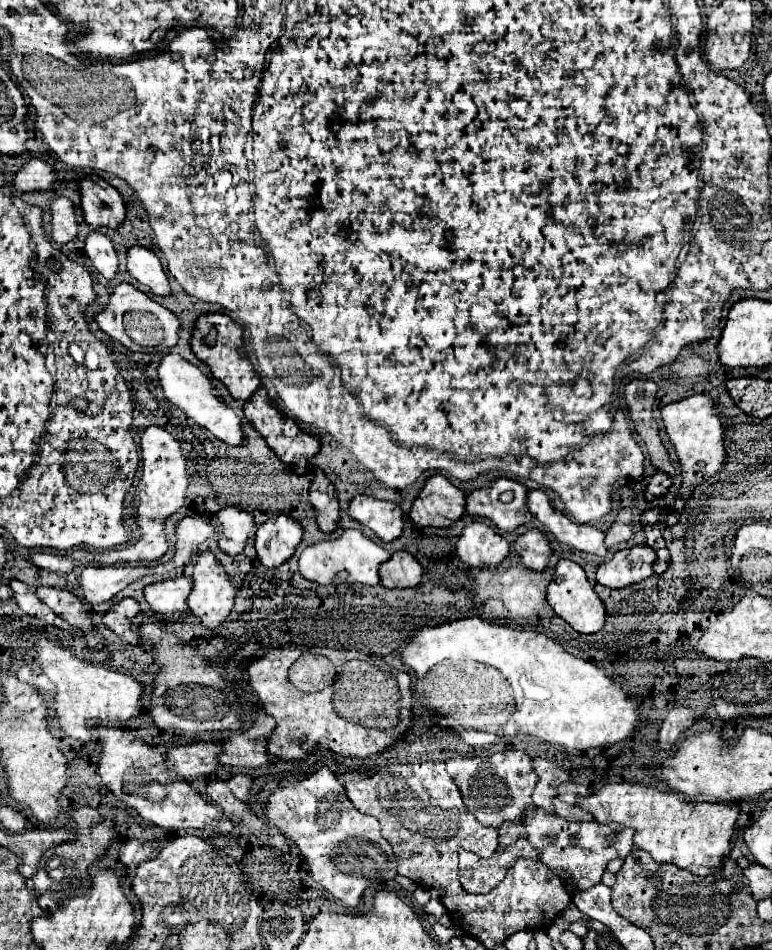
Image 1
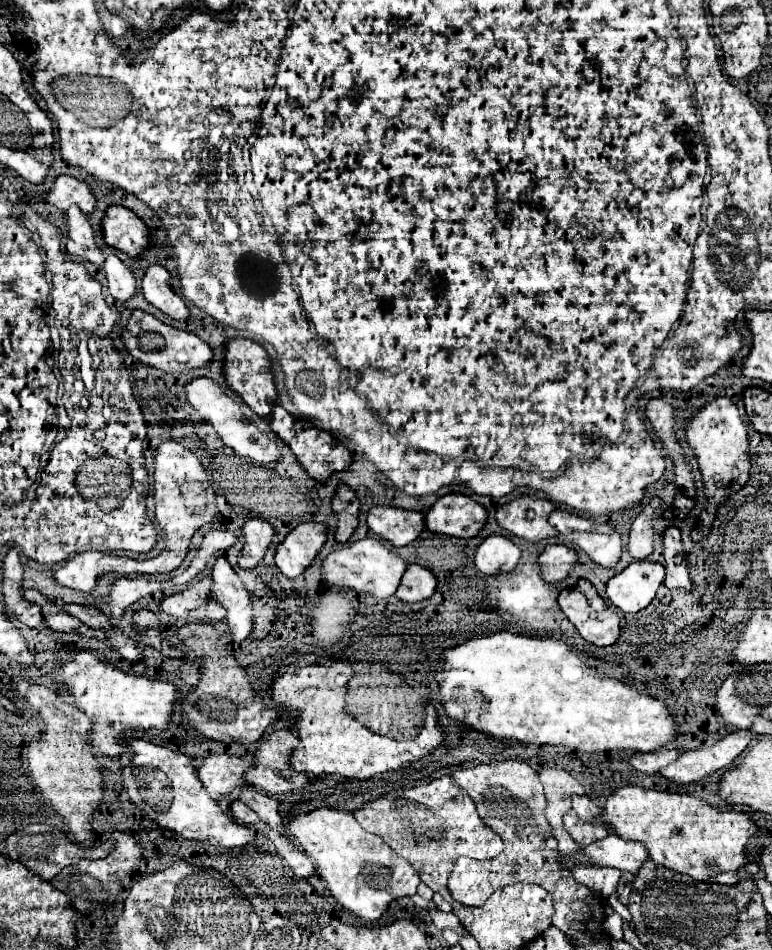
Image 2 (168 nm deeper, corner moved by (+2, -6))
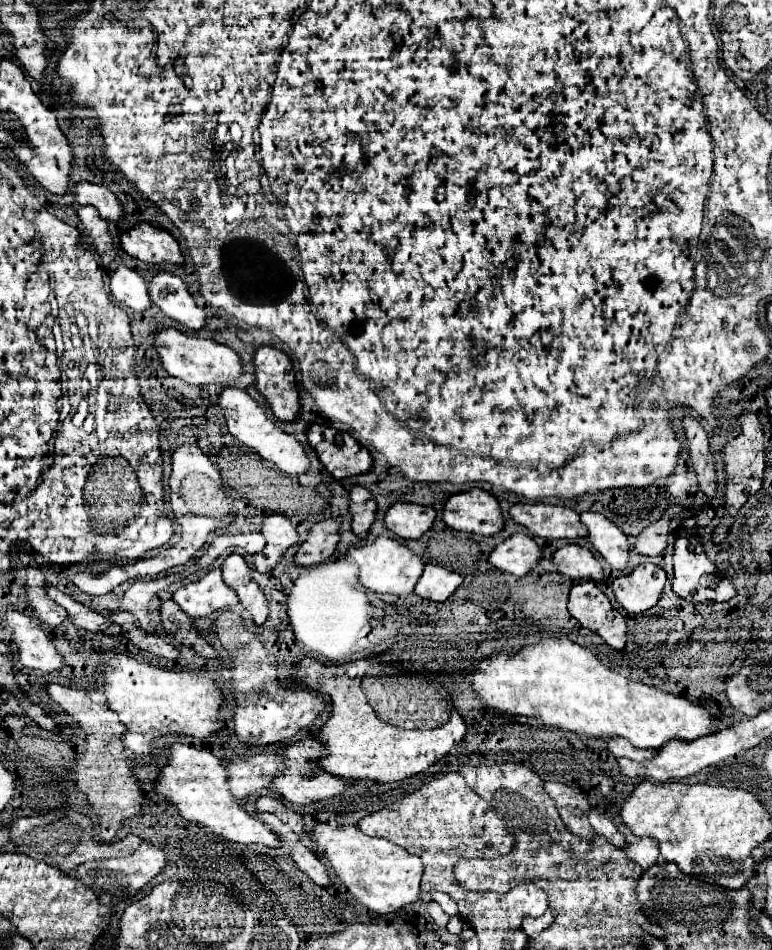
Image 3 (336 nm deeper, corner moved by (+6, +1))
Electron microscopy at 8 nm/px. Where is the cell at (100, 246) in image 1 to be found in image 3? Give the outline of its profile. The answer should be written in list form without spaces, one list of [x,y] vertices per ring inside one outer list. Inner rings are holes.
[[[124,265],[112,271],[110,291],[118,303],[138,311],[148,309],[152,305],[148,297],[148,283],[144,283],[144,277],[140,277],[134,269],[128,269]]]

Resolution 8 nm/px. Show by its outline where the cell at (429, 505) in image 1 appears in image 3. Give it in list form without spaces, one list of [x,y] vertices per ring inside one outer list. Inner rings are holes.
[[[470,489],[450,495],[442,509],[442,521],[450,529],[476,535],[494,535],[504,525],[496,497],[488,491],[484,493],[484,489]]]

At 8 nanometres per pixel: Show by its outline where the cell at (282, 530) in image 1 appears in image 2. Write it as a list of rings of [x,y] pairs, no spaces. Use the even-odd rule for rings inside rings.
[[[300,524],[276,548],[276,566],[286,578],[298,578],[326,544],[324,524]]]

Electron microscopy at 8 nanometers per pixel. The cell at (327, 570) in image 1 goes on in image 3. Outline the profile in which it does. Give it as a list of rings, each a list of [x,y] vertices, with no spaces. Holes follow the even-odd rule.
[[[378,537],[370,545],[350,545],[346,551],[348,557],[352,557],[360,567],[360,583],[376,593],[394,593],[394,595],[408,595],[412,593],[412,587],[416,585],[416,579],[420,577],[420,571],[424,569],[424,561],[414,555],[408,547],[400,545],[394,539]]]

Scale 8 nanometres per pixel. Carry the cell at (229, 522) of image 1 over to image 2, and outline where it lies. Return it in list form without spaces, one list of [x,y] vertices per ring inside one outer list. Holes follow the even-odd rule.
[[[250,518],[244,522],[244,538],[246,538],[246,544],[238,556],[238,564],[242,568],[256,568],[266,550],[272,546],[272,540],[276,536],[276,528],[266,522],[266,520],[260,520],[260,518]]]

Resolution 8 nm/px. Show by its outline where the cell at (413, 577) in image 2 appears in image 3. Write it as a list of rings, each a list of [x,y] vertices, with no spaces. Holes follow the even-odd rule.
[[[434,563],[424,565],[424,573],[420,575],[414,593],[432,599],[432,601],[446,601],[462,583],[462,577],[454,571],[438,567]]]

